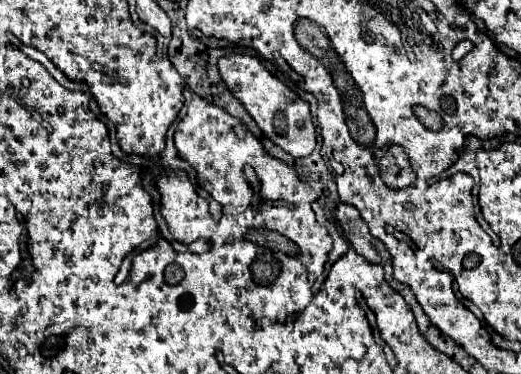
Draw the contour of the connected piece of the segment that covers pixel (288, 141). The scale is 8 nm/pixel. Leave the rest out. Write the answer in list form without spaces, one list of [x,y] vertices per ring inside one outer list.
[[[229,54],[229,56],[223,56],[223,60],[219,62],[221,78],[225,78],[227,88],[231,90],[235,98],[241,100],[245,110],[251,114],[257,126],[267,134],[267,138],[289,154],[309,156],[315,150],[315,142],[317,142],[309,104],[301,100],[283,82],[279,82],[257,58],[245,56],[245,54]]]

